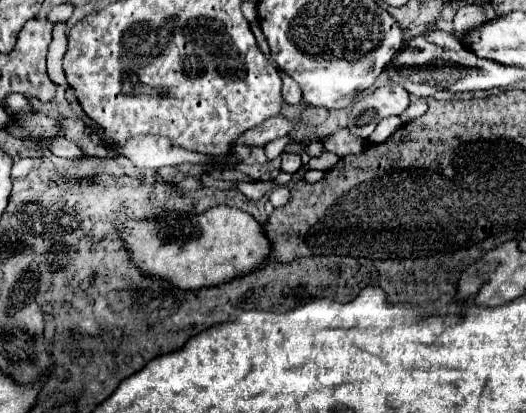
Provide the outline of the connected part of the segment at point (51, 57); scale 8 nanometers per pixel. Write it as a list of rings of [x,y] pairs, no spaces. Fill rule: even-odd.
[[[54,26],[54,40],[48,46],[48,76],[54,84],[62,86],[62,88],[70,88],[62,70],[62,58],[66,52],[66,28],[64,26]]]

